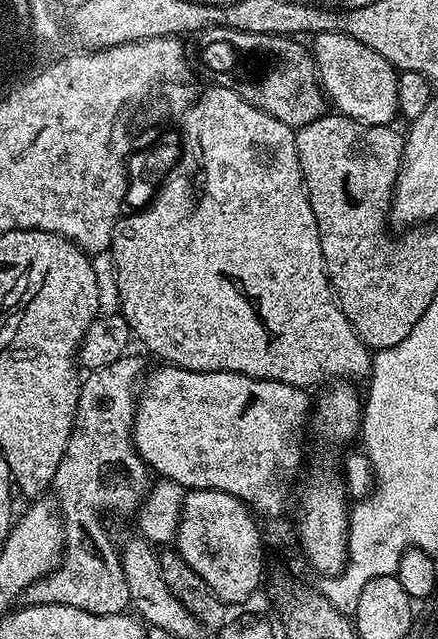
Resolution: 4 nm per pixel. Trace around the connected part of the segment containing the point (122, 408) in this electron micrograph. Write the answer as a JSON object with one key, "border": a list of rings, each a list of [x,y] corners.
{"border":[[[128,353],[113,361],[113,365],[101,365],[101,369],[93,369],[82,376],[77,397],[77,413],[73,429],[69,433],[69,445],[61,457],[61,465],[57,465],[53,484],[53,499],[63,521],[63,557],[50,575],[29,585],[29,589],[23,593],[24,604],[56,603],[85,609],[85,613],[98,615],[122,615],[131,607],[129,585],[125,585],[125,573],[119,560],[119,552],[116,544],[111,544],[99,514],[103,507],[138,512],[153,482],[152,472],[137,453],[135,440],[131,437],[131,431],[135,427],[137,384],[144,375],[142,361],[134,353]]]}

